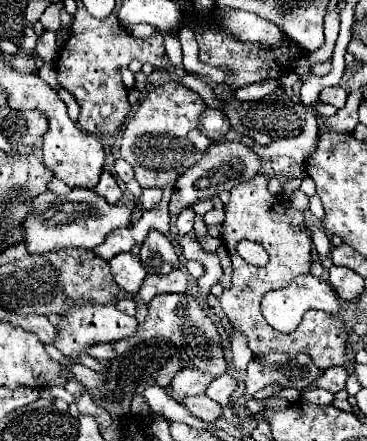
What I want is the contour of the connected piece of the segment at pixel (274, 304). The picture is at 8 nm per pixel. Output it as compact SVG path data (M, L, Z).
M311 274L307 276L297 276L291 284L287 284L285 288L279 288L279 290L273 290L273 292L267 292L263 302L261 302L261 312L265 316L265 320L277 330L277 332L283 332L283 334L291 334L295 332L295 328L299 326L299 320L303 316L303 312L311 310L311 308L317 308L317 310L325 310L325 312L331 312L331 314L339 314L339 310L343 308L343 304L339 302L339 298L335 296L335 292L329 288L329 284L323 280L323 278L315 278Z

